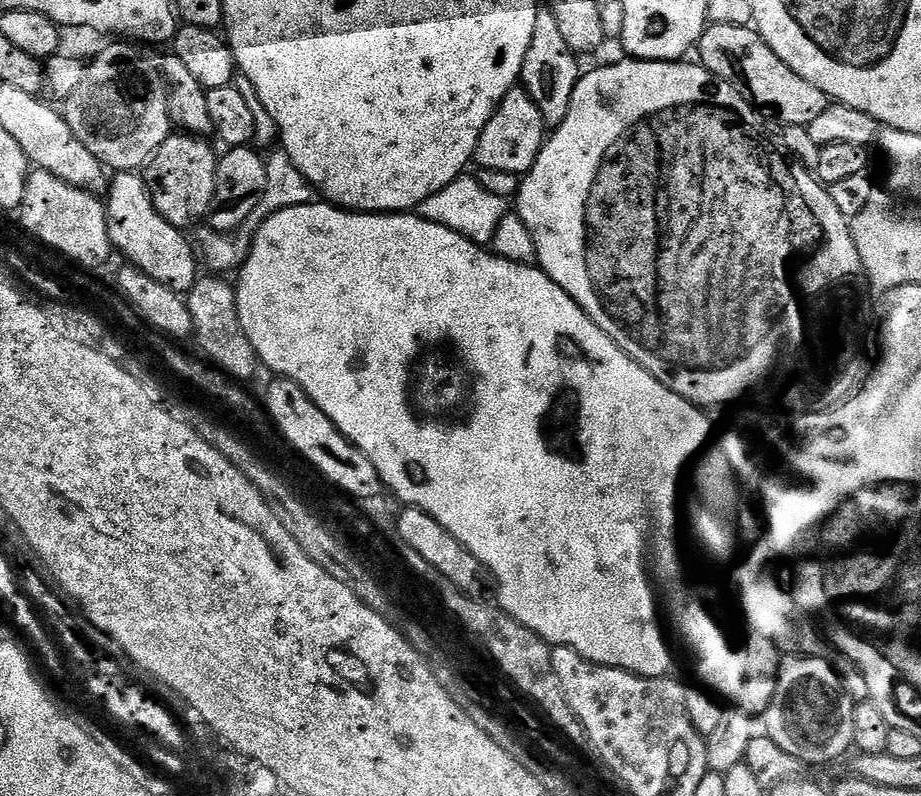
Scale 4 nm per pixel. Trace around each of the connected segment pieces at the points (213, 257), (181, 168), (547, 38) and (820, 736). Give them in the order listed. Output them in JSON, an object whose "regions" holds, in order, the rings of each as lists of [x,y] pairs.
{"regions":[[[[276,150],[272,157],[267,157],[267,181],[266,187],[260,191],[260,200],[256,204],[253,212],[246,216],[242,226],[235,229],[235,231],[225,234],[223,232],[214,232],[211,230],[204,230],[200,236],[200,248],[198,244],[198,252],[202,257],[202,264],[204,264],[209,273],[212,274],[226,274],[233,268],[233,270],[243,267],[243,264],[248,257],[249,250],[252,248],[252,240],[258,229],[265,223],[267,218],[274,213],[281,212],[284,209],[290,209],[294,206],[302,204],[313,203],[314,189],[308,183],[308,179],[302,175],[292,165],[290,158],[283,150]]],[[[169,134],[162,146],[158,146],[158,150],[152,159],[144,165],[142,169],[142,179],[145,188],[148,190],[148,197],[152,200],[154,210],[158,212],[175,228],[188,230],[191,224],[196,224],[205,219],[208,214],[208,207],[212,201],[215,184],[215,170],[218,161],[217,153],[212,153],[212,148],[203,139],[195,138],[187,134]]],[[[546,6],[541,7],[536,14],[526,58],[520,67],[519,83],[539,110],[545,125],[560,124],[562,118],[566,118],[566,110],[570,110],[572,92],[582,75],[582,68],[576,65],[576,60],[577,57],[568,51],[566,42],[562,42],[562,34],[558,34],[558,22],[554,22],[554,16]]],[[[794,656],[781,663],[774,696],[762,717],[763,731],[783,752],[793,756],[801,765],[828,764],[831,760],[838,759],[847,748],[853,747],[854,718],[852,710],[854,704],[846,695],[846,689],[836,671],[837,669],[826,663],[825,660],[809,656]]]]}

